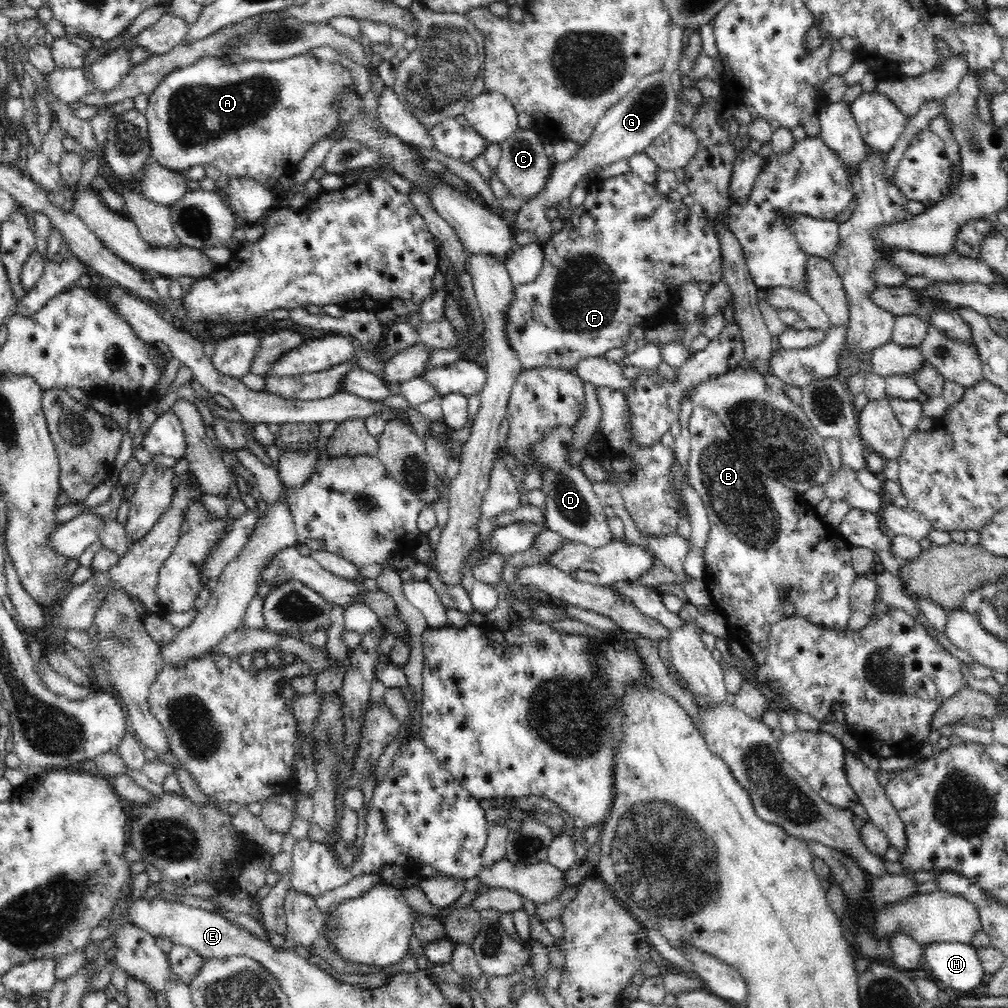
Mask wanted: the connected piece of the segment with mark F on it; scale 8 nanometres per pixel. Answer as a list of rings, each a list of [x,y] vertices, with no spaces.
[[[623,173],[609,178],[594,178],[589,183],[588,193],[584,202],[578,207],[574,207],[569,217],[564,219],[562,229],[558,233],[554,233],[543,246],[544,259],[543,268],[540,274],[536,276],[536,280],[526,282],[526,284],[516,284],[514,286],[514,300],[508,304],[508,312],[504,316],[504,335],[508,337],[508,343],[512,347],[512,351],[516,353],[516,358],[522,364],[522,370],[531,371],[533,368],[563,368],[570,369],[575,373],[575,366],[579,360],[584,357],[604,357],[604,354],[612,348],[622,348],[628,338],[630,338],[630,328],[632,326],[652,327],[658,324],[661,314],[660,308],[670,308],[674,294],[677,294],[682,284],[688,282],[709,282],[712,285],[722,280],[723,259],[720,248],[720,239],[714,225],[709,222],[708,218],[699,216],[690,209],[690,205],[681,201],[670,200],[668,195],[660,193],[657,188],[644,182],[636,173]]]

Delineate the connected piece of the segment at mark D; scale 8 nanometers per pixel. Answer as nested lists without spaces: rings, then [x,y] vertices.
[[[563,426],[548,430],[534,450],[532,468],[546,469],[541,490],[546,496],[547,529],[558,533],[568,541],[578,542],[590,548],[600,548],[615,539],[608,525],[609,518],[604,511],[605,507],[600,504],[594,493],[592,481],[586,477],[585,465],[578,467],[568,463],[572,433],[571,428]]]

